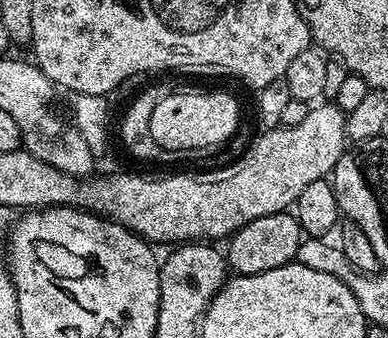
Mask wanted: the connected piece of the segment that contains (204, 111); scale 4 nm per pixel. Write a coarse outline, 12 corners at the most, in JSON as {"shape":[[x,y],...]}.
{"shape":[[227,91],[168,93],[149,133],[164,152],[219,147],[239,127]]}

